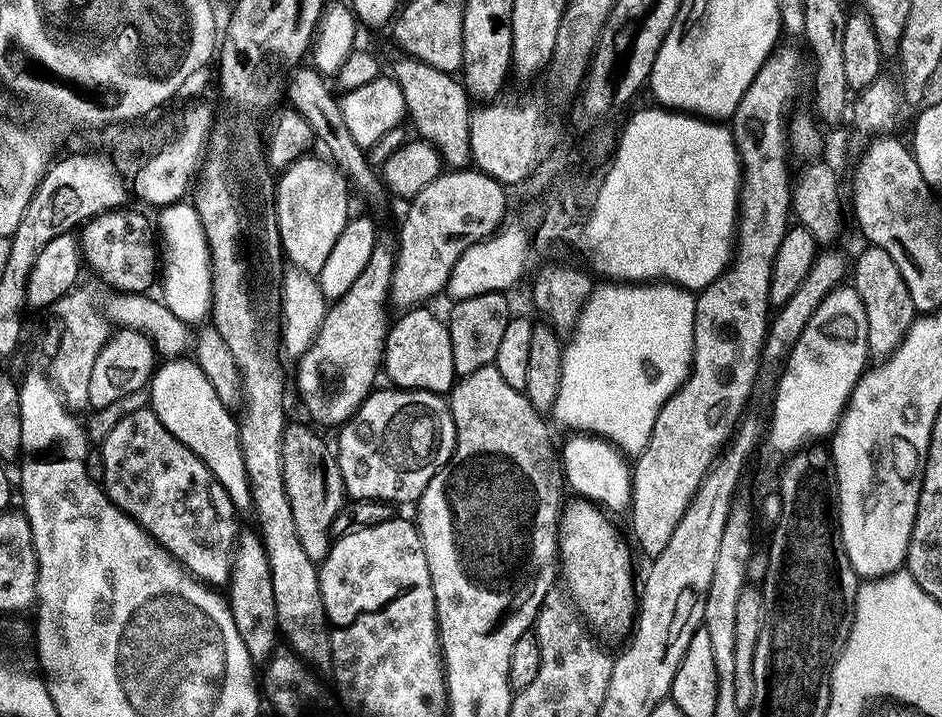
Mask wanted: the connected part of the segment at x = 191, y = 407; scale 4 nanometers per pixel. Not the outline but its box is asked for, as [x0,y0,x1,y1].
[150,358,252,510]

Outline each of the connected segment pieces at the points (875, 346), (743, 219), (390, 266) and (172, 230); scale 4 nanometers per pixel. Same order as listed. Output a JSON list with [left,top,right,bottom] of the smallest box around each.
[[852,246,918,360],[632,42,800,558],[296,236,398,424],[156,201,212,326]]

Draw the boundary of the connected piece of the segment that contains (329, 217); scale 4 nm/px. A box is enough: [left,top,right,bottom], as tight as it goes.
[274,154,350,274]

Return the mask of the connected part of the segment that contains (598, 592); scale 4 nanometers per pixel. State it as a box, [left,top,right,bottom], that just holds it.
[558,500,638,641]

